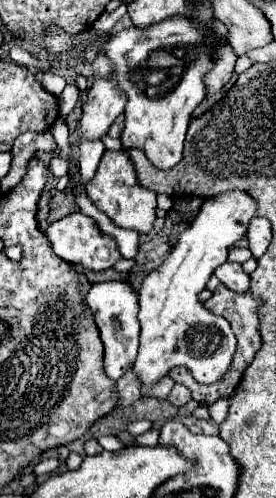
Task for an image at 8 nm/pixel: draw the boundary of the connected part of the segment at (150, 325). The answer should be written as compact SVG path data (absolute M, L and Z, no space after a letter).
M228 191L216 199L206 199L200 215L186 227L172 247L168 259L150 271L140 287L140 349L132 371L140 379L140 399L148 399L152 387L170 373L172 367L184 365L200 384L210 385L224 375L236 351L236 337L230 323L208 311L198 295L206 289L218 263L228 259L228 249L236 245L250 219L256 213L256 201L240 191Z

